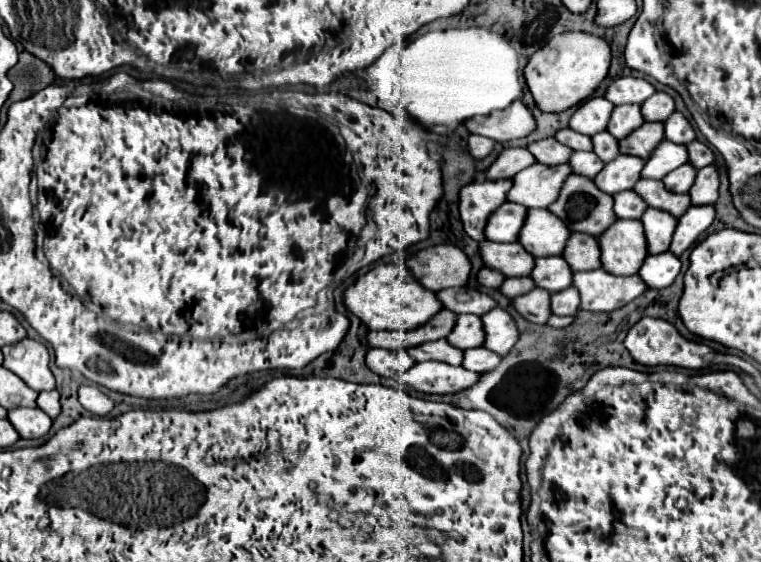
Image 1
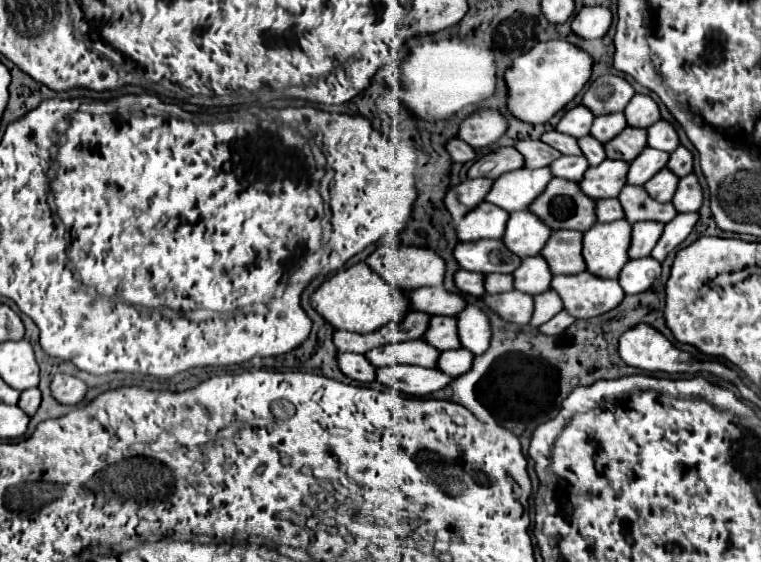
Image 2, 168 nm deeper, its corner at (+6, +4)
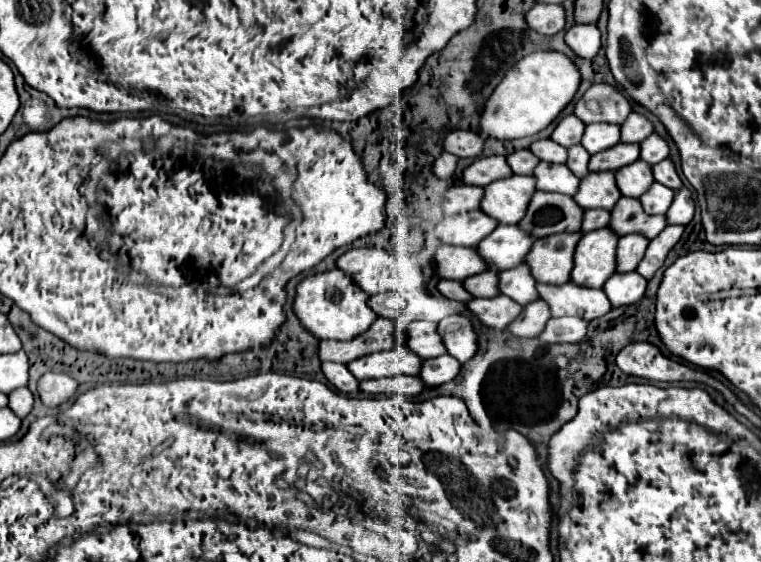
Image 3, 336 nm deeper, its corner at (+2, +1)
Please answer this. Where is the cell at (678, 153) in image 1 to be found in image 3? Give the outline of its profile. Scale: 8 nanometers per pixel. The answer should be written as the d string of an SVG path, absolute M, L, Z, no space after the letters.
M643 159L625 165L617 171L617 185L621 189L621 195L627 197L641 197L653 181L653 167Z

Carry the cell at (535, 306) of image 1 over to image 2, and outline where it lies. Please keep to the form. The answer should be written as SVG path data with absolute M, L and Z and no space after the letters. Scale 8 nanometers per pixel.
M519 290L503 294L485 294L483 302L505 322L513 324L529 324L529 318L533 314L533 296Z

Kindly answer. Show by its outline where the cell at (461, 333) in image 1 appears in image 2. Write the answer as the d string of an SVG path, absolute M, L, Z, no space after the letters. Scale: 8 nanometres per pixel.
M433 316L433 322L429 322L429 334L425 334L425 342L437 346L437 350L459 348L461 344L457 336L457 320Z

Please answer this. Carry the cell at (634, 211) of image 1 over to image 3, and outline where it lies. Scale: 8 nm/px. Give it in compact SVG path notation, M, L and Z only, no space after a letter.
M589 209L589 211L585 211L585 221L583 221L581 233L607 227L609 225L609 217L611 217L611 213L605 211L605 209Z

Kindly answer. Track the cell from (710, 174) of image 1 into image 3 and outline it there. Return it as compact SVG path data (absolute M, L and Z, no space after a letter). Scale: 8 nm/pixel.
M683 187L675 193L673 205L667 211L669 225L687 225L693 219L693 215L695 215L695 201L691 197L691 191Z

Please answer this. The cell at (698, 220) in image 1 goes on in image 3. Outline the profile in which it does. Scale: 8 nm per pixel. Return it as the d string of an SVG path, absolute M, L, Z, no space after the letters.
M669 225L665 227L647 247L647 253L645 257L641 259L637 271L645 277L645 279L651 279L655 275L655 271L663 265L667 253L679 243L681 235L685 233L685 225Z

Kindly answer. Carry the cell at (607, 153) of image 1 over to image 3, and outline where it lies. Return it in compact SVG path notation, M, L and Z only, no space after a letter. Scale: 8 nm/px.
M573 145L569 147L569 169L573 169L573 173L583 179L587 173L589 173L589 159L591 159L591 153L583 147L583 145Z

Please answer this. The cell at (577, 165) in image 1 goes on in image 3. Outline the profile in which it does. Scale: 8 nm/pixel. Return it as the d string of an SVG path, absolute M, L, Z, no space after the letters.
M541 161L537 169L533 171L537 179L537 189L541 191L551 191L551 193L565 193L565 195L575 195L579 189L581 179L571 173L571 169L561 163L553 165L547 161Z

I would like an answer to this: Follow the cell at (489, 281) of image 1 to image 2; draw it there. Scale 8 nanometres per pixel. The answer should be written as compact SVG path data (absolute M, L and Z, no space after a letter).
M457 270L455 272L455 286L463 292L463 294L471 294L481 298L485 294L483 288L483 274L477 272L465 272L465 270Z

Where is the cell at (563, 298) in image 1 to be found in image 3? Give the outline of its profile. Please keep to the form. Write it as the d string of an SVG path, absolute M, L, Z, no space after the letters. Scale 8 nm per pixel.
M537 299L525 307L525 315L513 321L513 325L509 325L507 331L511 331L517 337L539 337L549 319L551 319L549 305L543 299Z

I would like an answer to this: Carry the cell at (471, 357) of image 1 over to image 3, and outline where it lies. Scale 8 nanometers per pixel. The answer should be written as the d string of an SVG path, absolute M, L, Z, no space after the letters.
M441 355L435 359L425 359L425 365L421 367L419 377L425 381L425 385L439 387L443 383L453 381L459 371L461 371L461 363L455 357Z

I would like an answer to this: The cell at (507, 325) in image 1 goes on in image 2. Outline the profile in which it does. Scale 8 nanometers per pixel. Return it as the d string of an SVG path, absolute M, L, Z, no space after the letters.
M465 306L457 318L457 334L461 336L461 348L469 352L483 354L491 342L491 328L485 312L477 306Z

